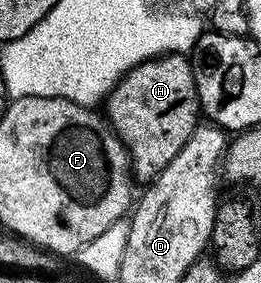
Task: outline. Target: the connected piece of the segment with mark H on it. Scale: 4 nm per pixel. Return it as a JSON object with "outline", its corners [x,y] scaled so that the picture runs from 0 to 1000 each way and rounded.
{"outline":[[[640,187],[586,201],[579,216],[540,216],[452,283],[421,339],[402,346],[402,371],[398,410],[483,512],[510,622],[533,643],[586,643],[613,604],[690,548],[690,519],[720,505],[766,438],[732,205],[690,187]]]}

